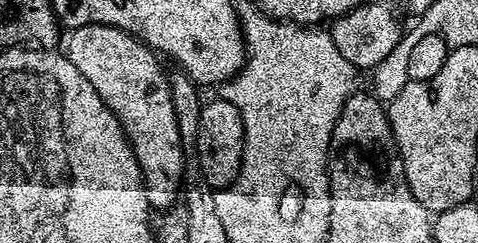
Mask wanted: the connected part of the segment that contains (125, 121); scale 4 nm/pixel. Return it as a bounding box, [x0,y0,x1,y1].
[65,25,183,211]

